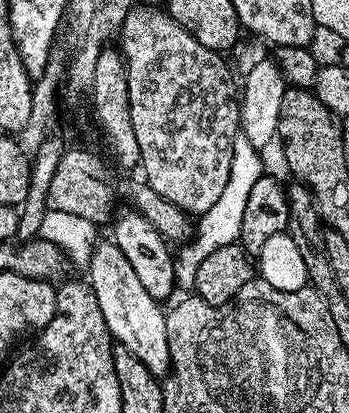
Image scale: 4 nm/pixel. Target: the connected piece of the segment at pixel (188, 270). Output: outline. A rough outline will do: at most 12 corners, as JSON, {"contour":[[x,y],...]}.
{"contour":[[241,132],[220,200],[177,251],[174,280],[193,287],[200,263],[240,239],[244,204],[264,176],[259,147]]}

